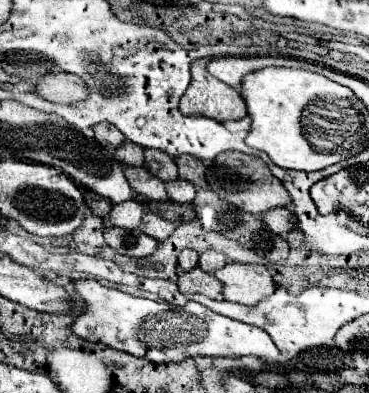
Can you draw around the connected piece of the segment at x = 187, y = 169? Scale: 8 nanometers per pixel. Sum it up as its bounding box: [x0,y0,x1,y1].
[174,156,206,188]

